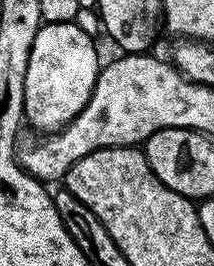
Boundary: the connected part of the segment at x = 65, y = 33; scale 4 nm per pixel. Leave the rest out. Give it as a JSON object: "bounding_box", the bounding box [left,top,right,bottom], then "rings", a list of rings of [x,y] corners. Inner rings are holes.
{"bounding_box":[23,22,102,136],"rings":[[[47,22],[42,24],[35,36],[35,44],[31,44],[31,60],[27,60],[27,84],[23,88],[25,101],[24,121],[29,122],[35,129],[41,130],[42,135],[48,136],[55,130],[62,130],[91,100],[91,92],[95,88],[97,73],[101,71],[102,63],[97,62],[97,46],[94,39],[83,28],[72,22]]]}

